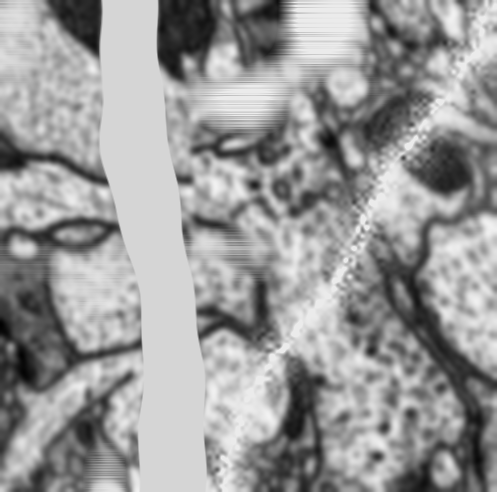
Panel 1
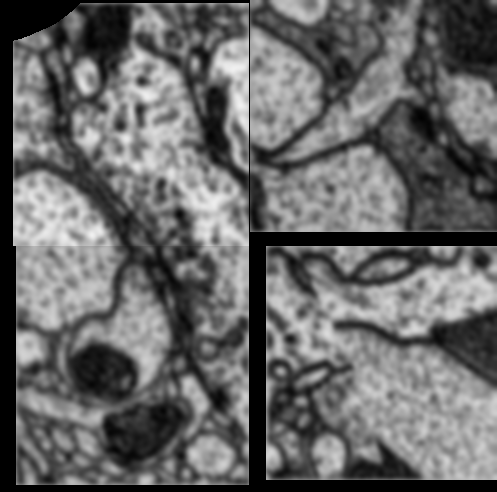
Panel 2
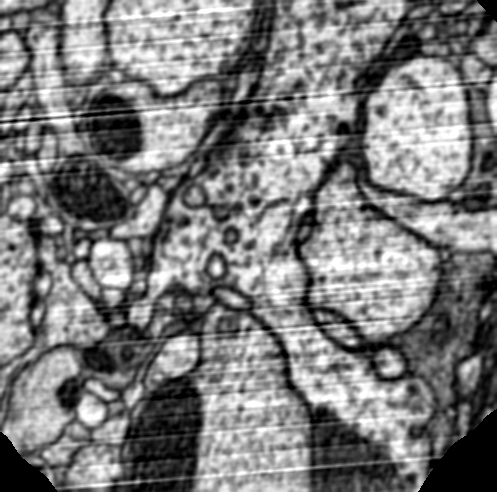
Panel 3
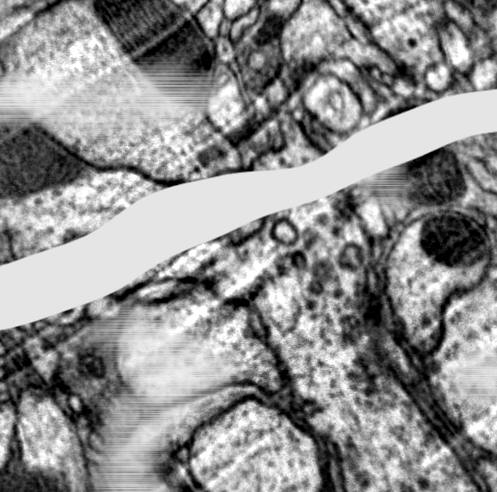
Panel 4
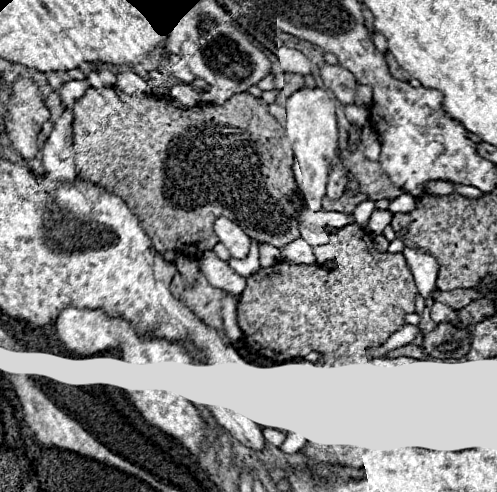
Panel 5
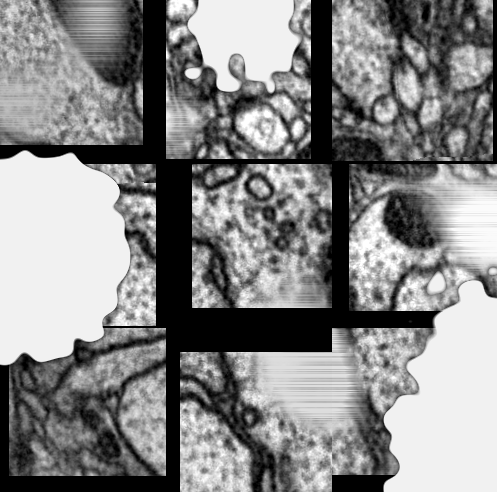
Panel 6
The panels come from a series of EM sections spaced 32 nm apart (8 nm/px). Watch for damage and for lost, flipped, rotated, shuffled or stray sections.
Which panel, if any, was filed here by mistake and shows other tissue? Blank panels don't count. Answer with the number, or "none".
5

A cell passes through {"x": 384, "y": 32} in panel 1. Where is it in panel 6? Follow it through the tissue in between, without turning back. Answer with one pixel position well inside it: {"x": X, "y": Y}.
{"x": 298, "y": 63}

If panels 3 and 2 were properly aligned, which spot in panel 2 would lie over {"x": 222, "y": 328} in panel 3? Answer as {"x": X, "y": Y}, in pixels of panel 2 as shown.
{"x": 331, "y": 400}

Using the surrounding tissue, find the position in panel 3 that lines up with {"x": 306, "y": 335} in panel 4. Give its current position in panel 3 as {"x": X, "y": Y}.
{"x": 282, "y": 184}

